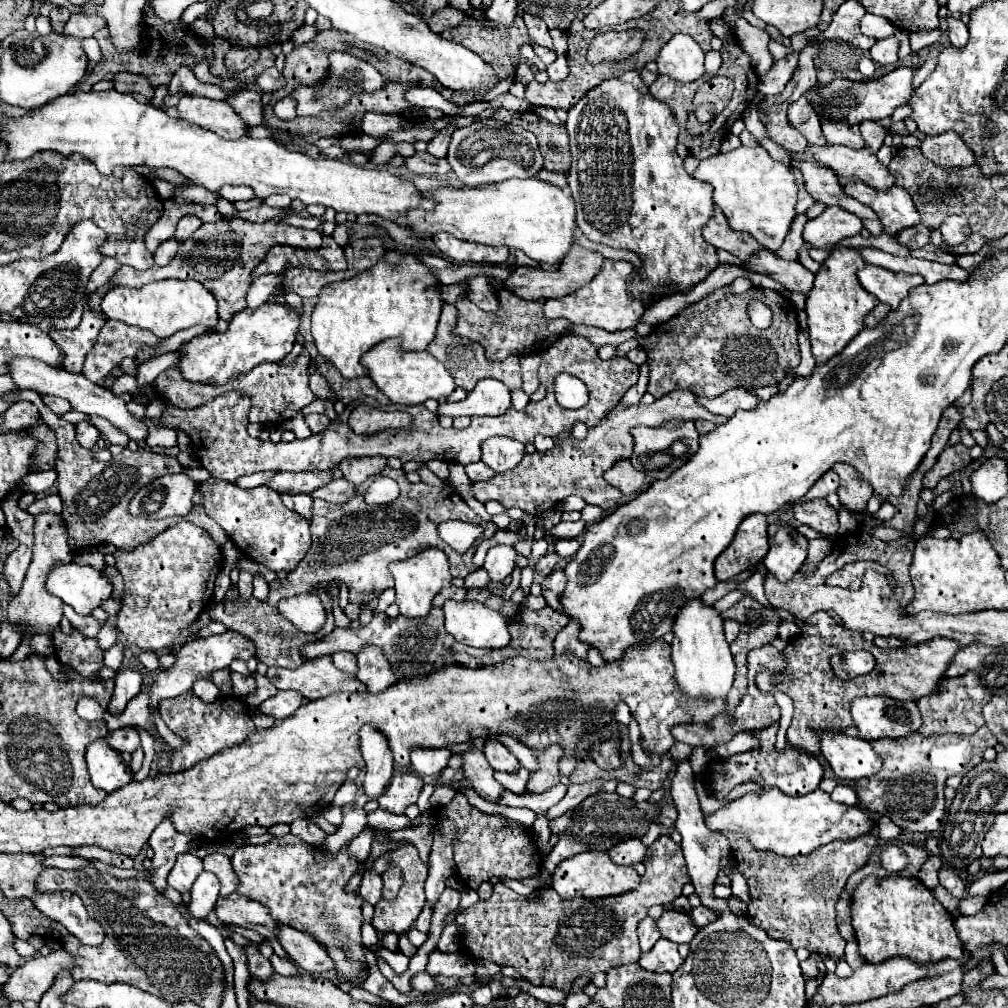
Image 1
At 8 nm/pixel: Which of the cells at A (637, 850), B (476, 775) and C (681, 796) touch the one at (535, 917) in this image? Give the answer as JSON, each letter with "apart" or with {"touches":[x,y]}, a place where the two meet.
{"A":{"touches":[645,854]},"B":"apart","C":{"touches":[685,862]}}

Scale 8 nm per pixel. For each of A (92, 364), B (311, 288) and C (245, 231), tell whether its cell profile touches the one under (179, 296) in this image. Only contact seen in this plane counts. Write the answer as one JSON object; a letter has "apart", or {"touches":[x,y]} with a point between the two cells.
{"A":{"touches":[135,326]},"B":"apart","C":{"touches":[180,279]}}

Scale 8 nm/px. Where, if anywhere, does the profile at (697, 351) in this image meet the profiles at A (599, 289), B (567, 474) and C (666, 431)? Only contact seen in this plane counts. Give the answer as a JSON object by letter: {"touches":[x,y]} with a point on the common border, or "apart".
{"A":{"touches":[601,327]},"B":{"touches":[676,390]},"C":"apart"}

